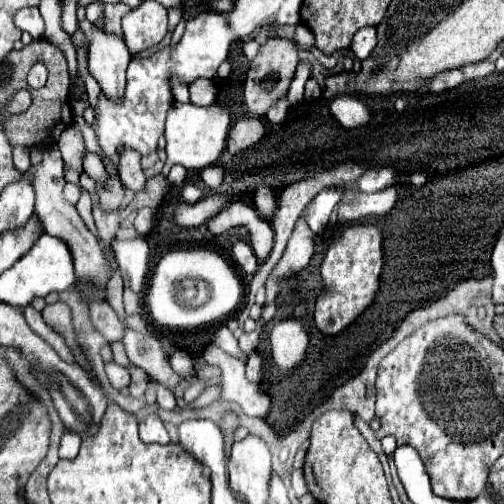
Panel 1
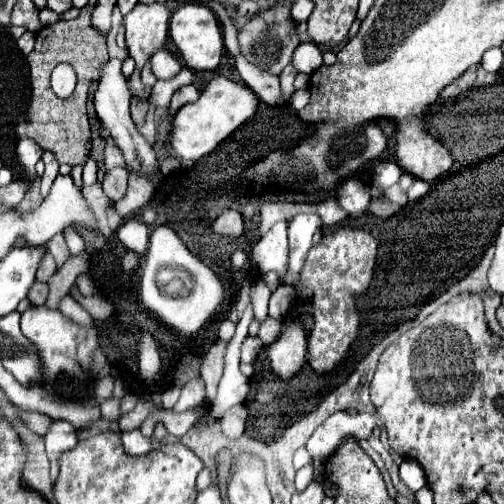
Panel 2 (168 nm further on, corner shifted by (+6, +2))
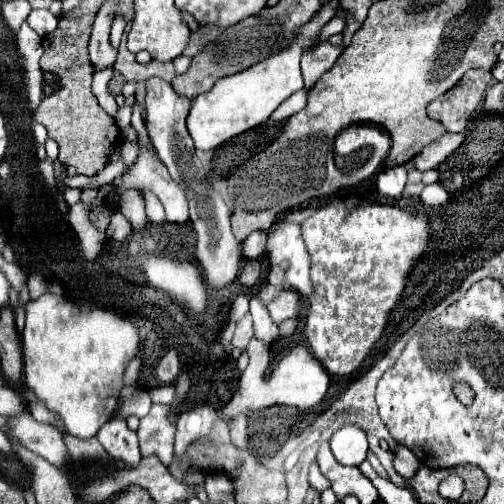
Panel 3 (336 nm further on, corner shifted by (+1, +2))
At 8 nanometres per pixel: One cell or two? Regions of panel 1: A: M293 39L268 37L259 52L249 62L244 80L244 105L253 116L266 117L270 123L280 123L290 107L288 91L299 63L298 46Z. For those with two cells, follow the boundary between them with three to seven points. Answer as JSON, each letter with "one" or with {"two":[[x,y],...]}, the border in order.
{"A":{"two":[[287,93],[267,110],[266,116]]}}

